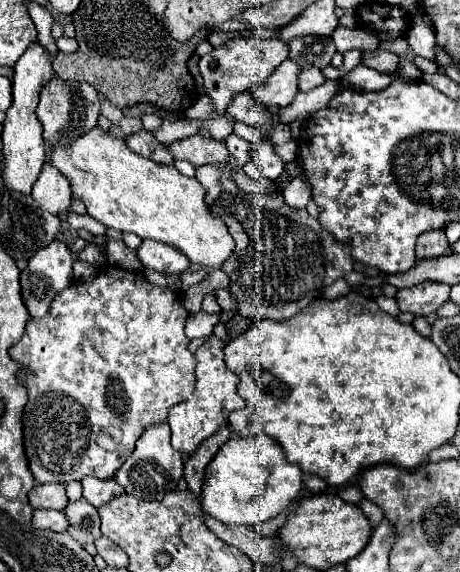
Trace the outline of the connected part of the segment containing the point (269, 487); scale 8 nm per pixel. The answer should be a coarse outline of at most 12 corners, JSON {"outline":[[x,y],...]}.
{"outline":[[270,436],[230,438],[206,466],[200,506],[256,526],[302,490]]}

